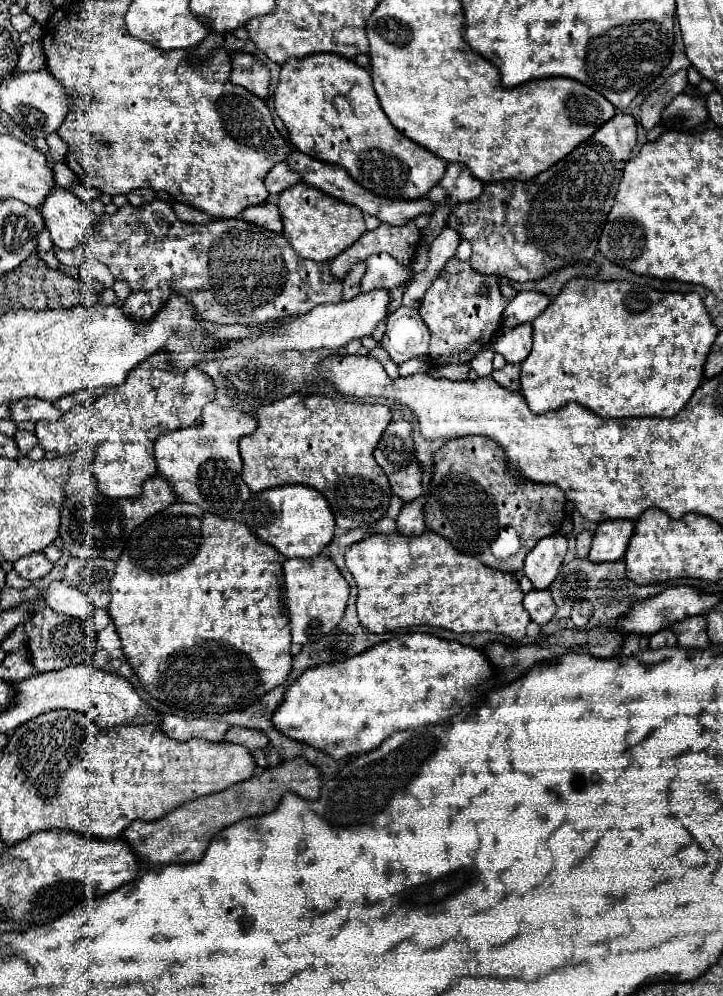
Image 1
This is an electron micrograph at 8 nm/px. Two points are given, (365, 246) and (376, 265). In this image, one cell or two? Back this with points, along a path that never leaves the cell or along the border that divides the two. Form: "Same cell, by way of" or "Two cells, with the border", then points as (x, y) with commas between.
Two cells, with the border (365, 262), (372, 255), (385, 253), (396, 259), (401, 266), (407, 267), (419, 250)

